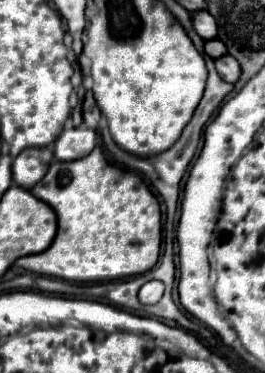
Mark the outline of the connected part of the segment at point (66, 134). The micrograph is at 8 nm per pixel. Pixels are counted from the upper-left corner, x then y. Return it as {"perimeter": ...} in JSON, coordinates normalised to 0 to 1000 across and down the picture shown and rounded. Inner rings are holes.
{"perimeter":[[[249,343],[204,381],[204,424],[219,434],[272,434],[317,424],[362,397],[362,354],[332,343]]]}

